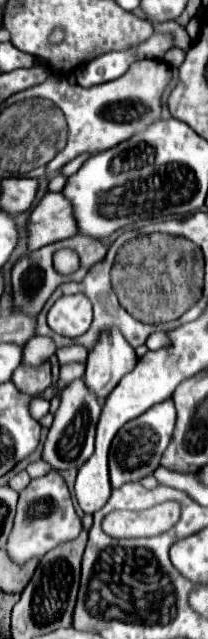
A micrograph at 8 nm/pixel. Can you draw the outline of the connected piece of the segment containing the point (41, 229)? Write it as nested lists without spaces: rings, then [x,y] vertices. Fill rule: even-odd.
[[[49,192],[41,198],[29,218],[29,250],[43,248],[75,234],[79,234],[79,226],[73,214],[73,204],[63,192]]]

